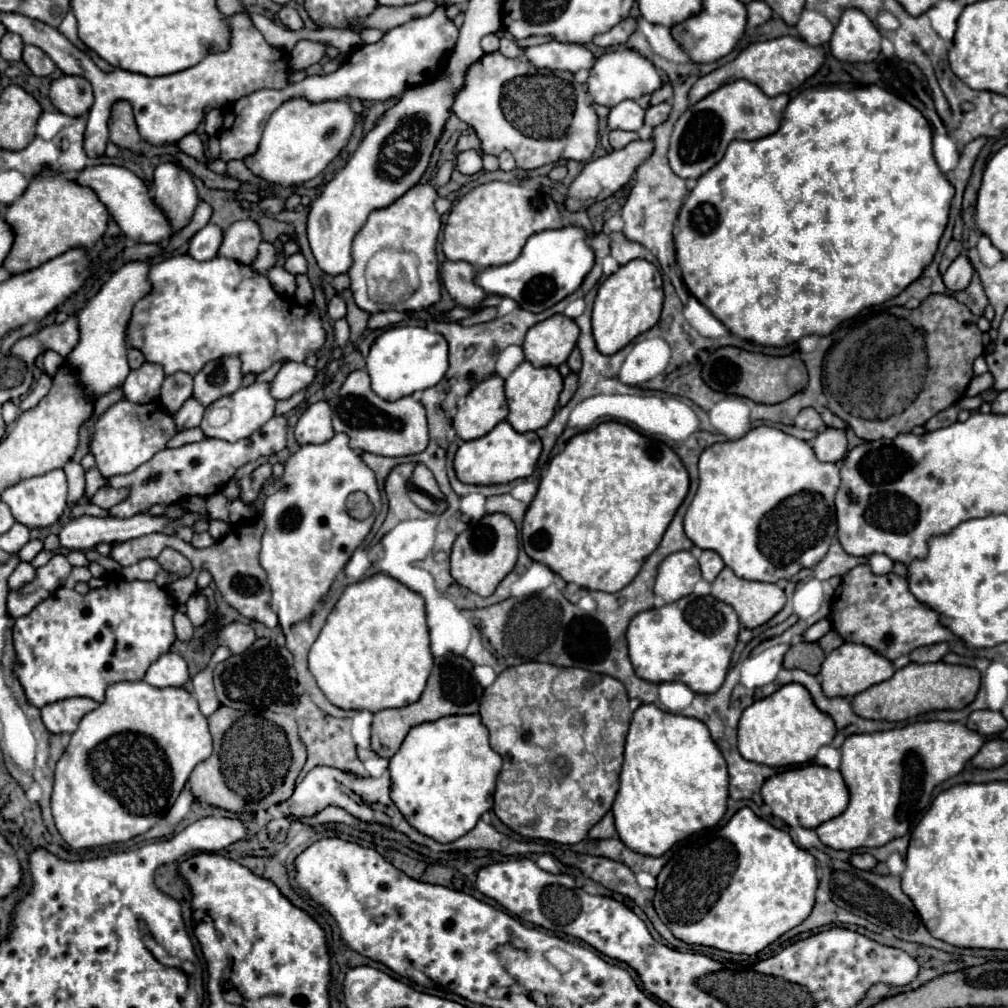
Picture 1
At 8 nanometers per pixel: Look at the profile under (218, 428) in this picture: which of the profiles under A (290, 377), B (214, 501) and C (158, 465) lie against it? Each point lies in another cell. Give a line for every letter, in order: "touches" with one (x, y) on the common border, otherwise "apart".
A: touches (270, 393)
B: apart
C: touches (244, 437)

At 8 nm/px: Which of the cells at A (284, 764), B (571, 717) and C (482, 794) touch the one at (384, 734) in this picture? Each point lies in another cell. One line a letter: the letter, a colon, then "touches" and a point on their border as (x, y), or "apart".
A: apart
B: touches (480, 701)
C: touches (429, 721)

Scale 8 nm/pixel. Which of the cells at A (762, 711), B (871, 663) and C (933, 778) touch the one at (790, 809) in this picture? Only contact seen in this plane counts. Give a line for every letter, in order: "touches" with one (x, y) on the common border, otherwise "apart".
A: touches (804, 765)
B: apart
C: touches (846, 805)

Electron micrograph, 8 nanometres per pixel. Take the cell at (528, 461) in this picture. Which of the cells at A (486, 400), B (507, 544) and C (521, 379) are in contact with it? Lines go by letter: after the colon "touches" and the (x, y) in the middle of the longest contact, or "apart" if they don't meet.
A: touches (482, 435)
B: apart
C: touches (518, 431)

